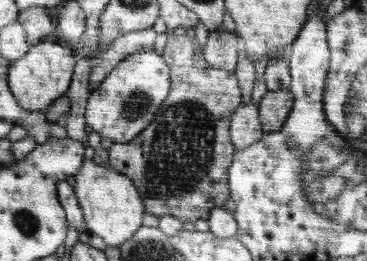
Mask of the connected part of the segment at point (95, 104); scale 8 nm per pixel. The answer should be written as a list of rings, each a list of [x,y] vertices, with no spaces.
[[[154,50],[128,56],[114,67],[106,79],[89,94],[86,124],[102,138],[116,143],[129,143],[154,120],[158,107],[168,97],[171,88],[170,67]]]

